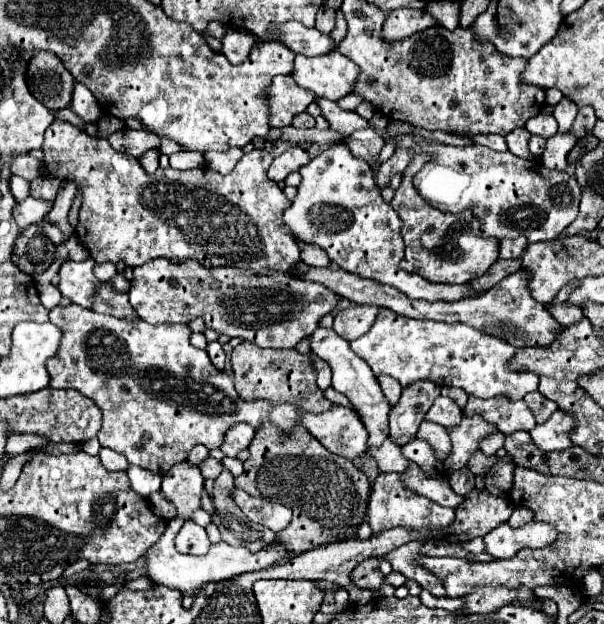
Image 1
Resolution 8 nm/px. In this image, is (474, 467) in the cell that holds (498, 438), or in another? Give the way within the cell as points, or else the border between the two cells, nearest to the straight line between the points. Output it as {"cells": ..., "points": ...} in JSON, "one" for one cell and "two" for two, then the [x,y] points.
{"cells":"two","points":[[479,450],[481,450],[487,457],[490,457],[491,455],[496,455]]}

